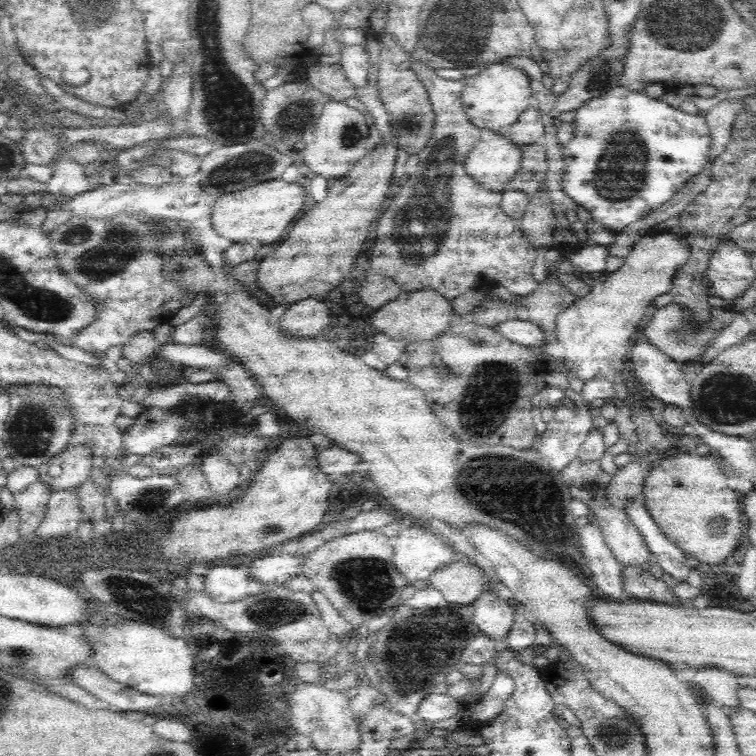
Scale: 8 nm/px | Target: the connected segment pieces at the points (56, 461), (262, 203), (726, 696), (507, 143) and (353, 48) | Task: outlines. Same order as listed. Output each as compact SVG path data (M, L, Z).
M78 444L70 446L62 453L53 456L48 462L37 468L40 481L46 483L51 492L60 490L72 490L80 487L90 476L92 476L93 444Z
M284 180L260 182L246 190L227 193L216 199L210 214L211 223L222 238L230 238L232 242L260 240L262 244L274 244L284 236L292 220L300 214L306 196L308 190L300 184L286 184Z
M699 668L690 686L699 690L707 699L713 699L719 706L737 709L739 702L737 676L722 668Z
M500 132L492 140L480 140L467 155L465 171L470 179L482 185L488 192L504 193L522 160L522 151L510 141L506 132Z
M364 44L346 45L341 50L340 65L350 83L357 88L365 87L369 81L368 74L370 74L371 64L368 51Z

